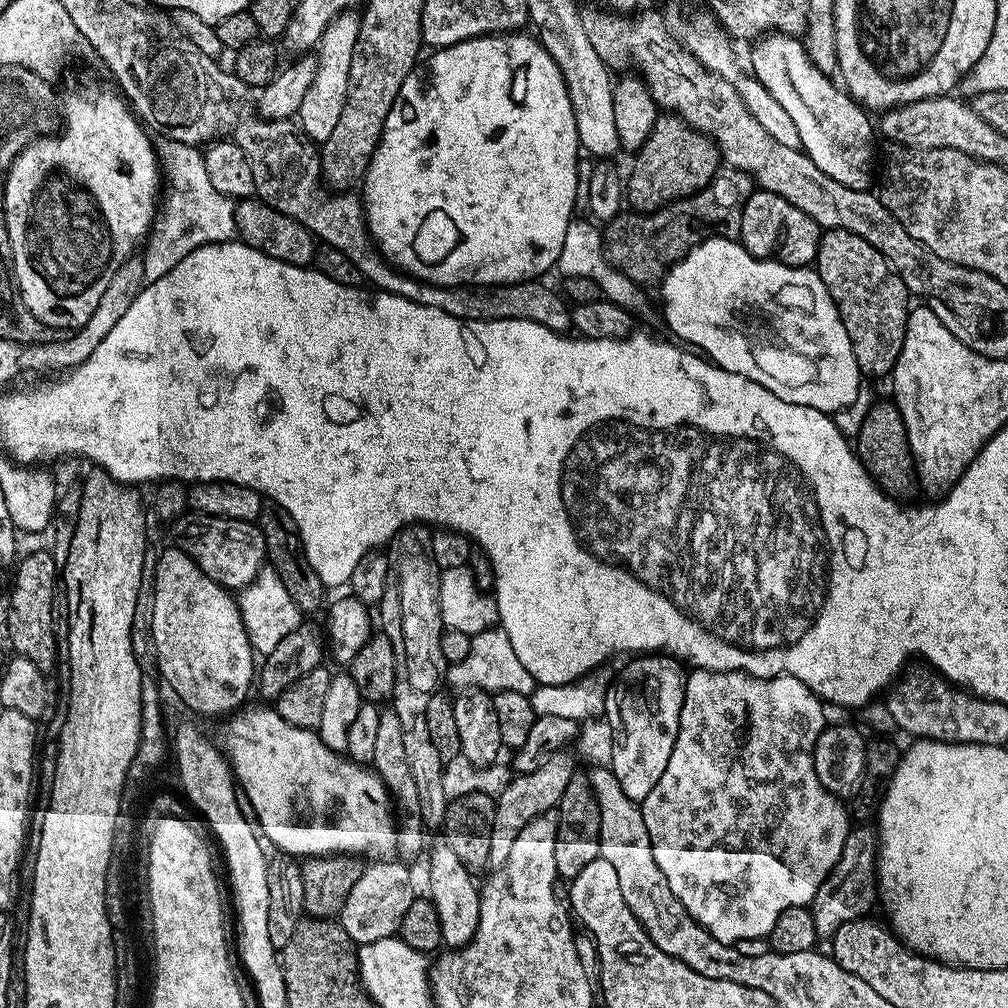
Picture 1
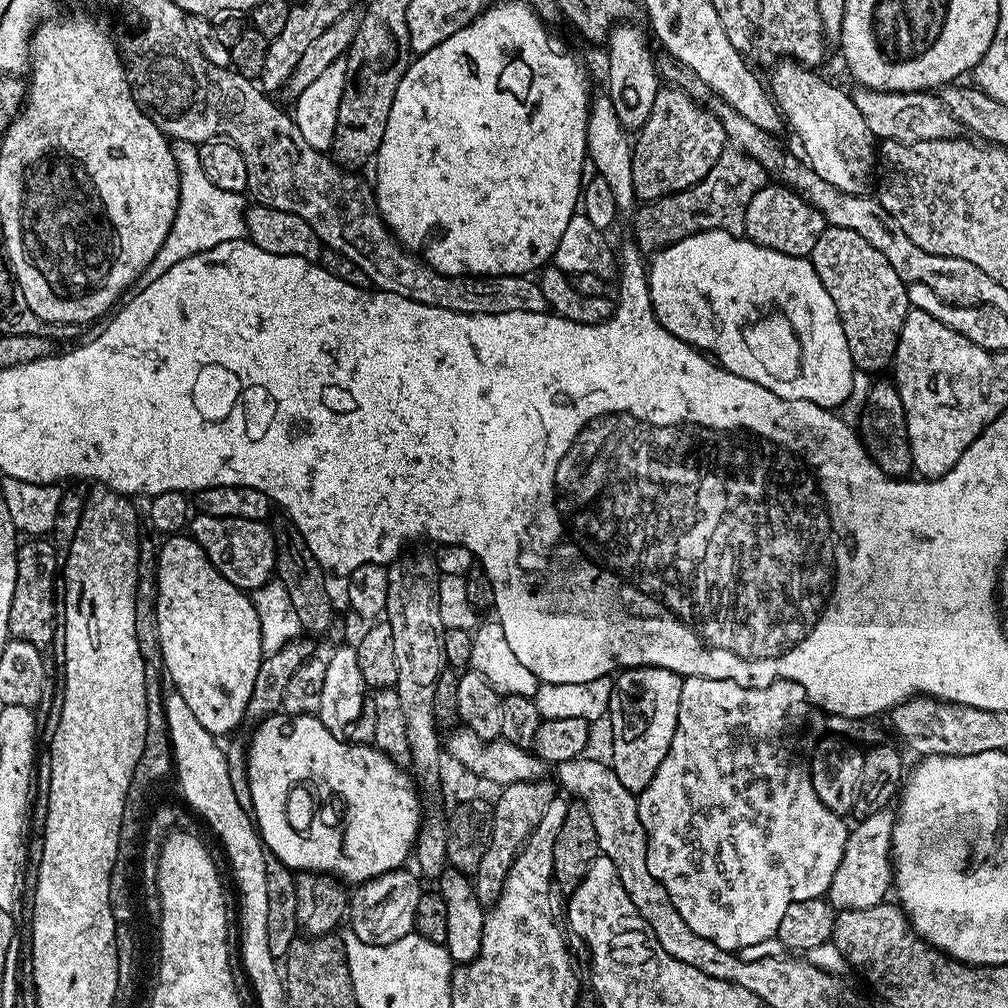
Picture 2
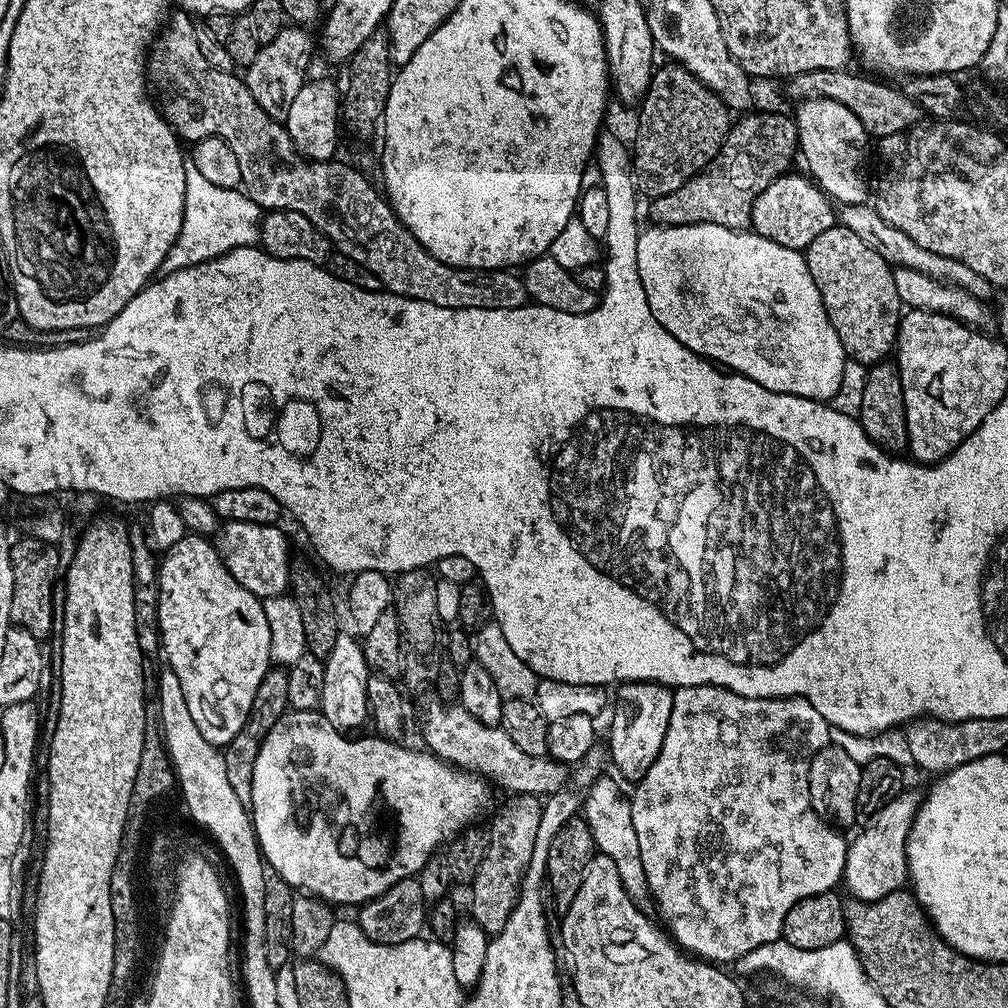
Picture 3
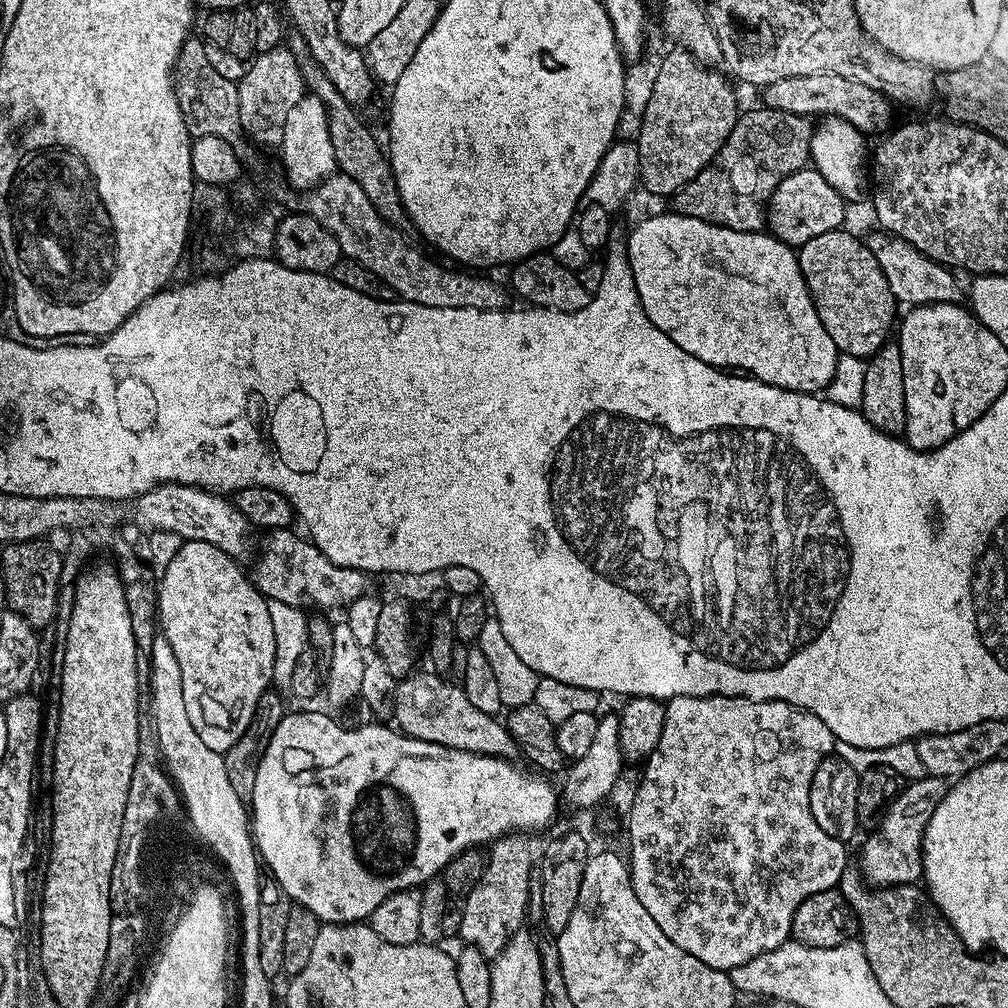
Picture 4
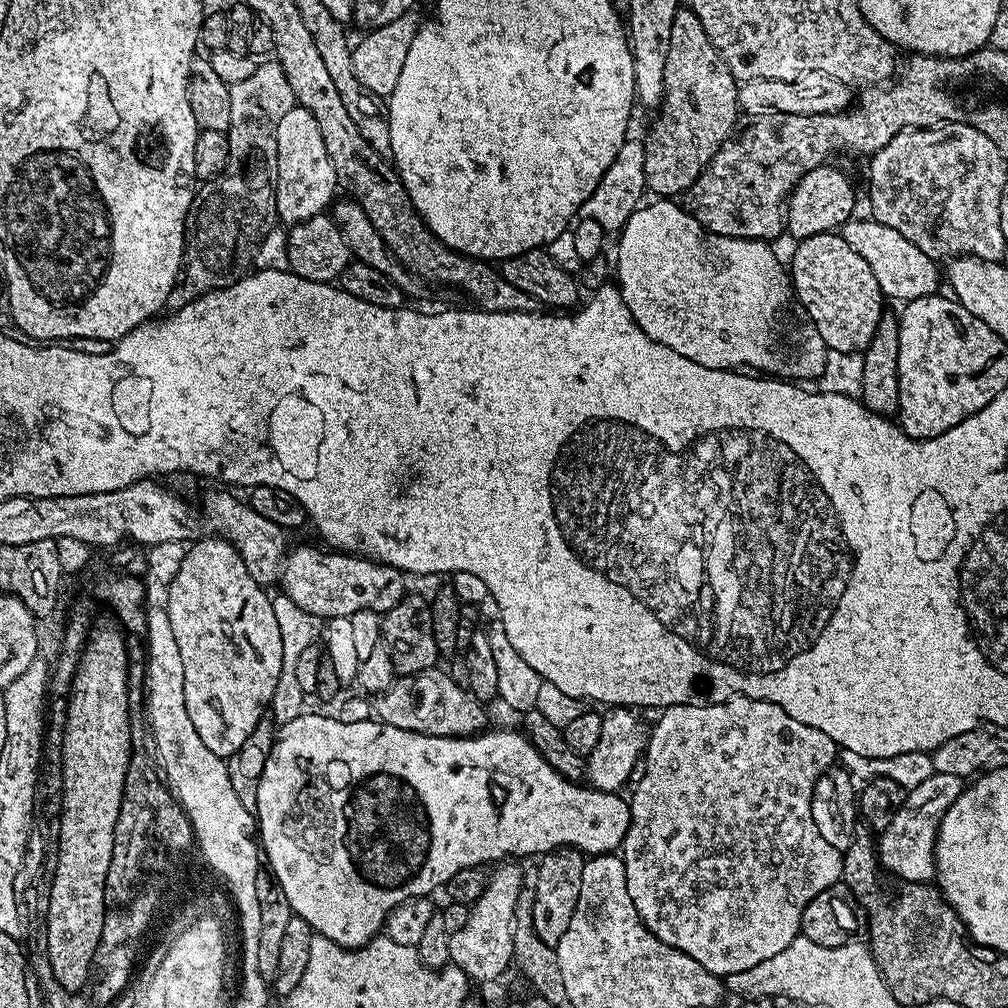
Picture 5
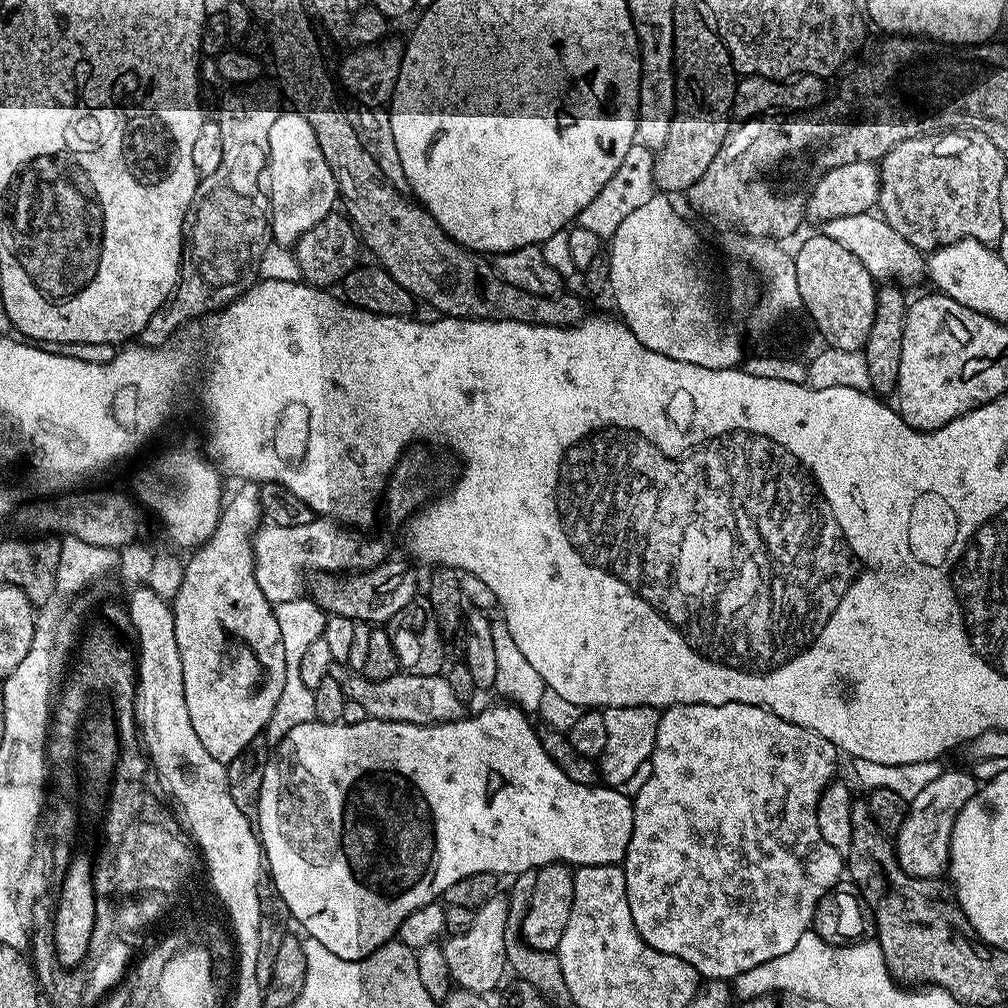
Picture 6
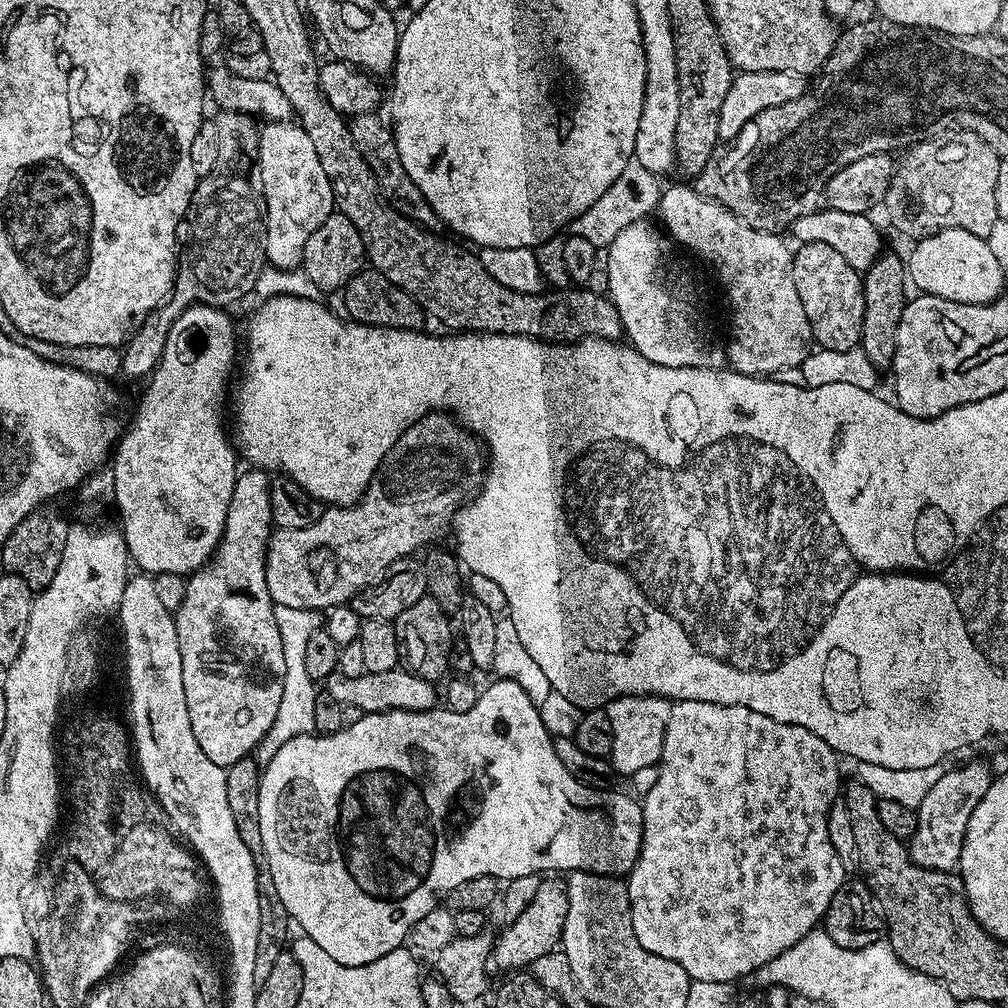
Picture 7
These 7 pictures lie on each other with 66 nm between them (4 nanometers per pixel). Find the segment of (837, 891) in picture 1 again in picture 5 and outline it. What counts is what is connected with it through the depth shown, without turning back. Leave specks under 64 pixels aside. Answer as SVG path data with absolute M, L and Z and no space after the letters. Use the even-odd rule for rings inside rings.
M934 772L926 782L914 786L905 800L893 813L890 824L879 833L876 855L880 857L880 867L891 872L899 880L927 884L936 874L936 835L942 818L950 806L964 793L965 781L954 774Z

